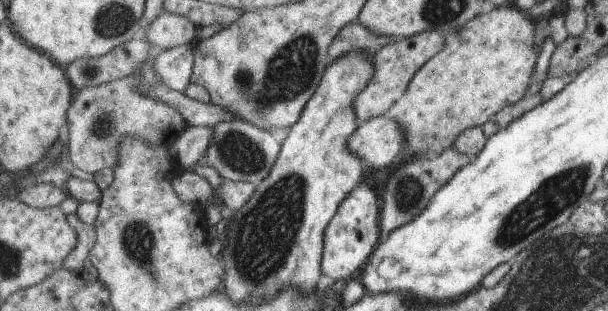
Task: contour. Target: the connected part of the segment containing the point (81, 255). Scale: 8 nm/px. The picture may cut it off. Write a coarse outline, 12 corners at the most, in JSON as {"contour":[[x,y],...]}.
{"contour":[[69,214],[79,234],[79,244],[67,258],[65,270],[85,270],[99,234],[77,214]]}

